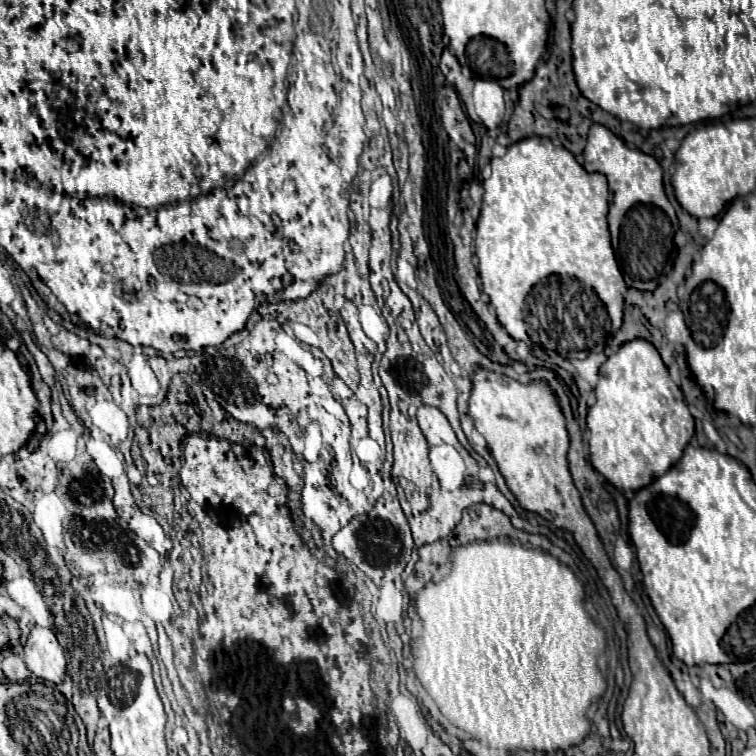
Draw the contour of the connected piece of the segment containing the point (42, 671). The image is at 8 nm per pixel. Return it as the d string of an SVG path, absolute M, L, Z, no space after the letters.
M31 628L29 638L25 642L23 660L37 678L43 678L53 684L59 684L65 678L67 660L53 630L49 628Z

